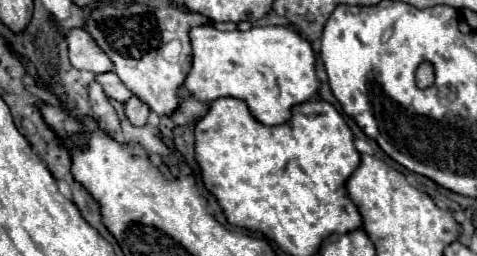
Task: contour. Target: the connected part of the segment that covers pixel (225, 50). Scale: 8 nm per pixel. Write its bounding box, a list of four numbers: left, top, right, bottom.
[182,26,318,126]

